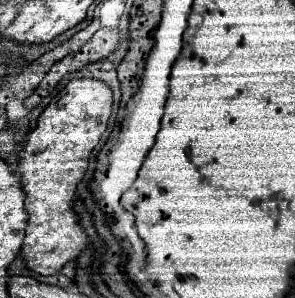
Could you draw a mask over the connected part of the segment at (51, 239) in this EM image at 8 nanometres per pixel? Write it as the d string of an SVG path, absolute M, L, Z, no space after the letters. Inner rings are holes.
M78 78L70 80L64 90L58 92L58 100L52 100L48 108L40 114L38 126L34 132L28 134L26 148L20 152L20 164L16 172L22 178L22 188L26 192L26 210L28 210L28 226L22 244L22 256L26 258L26 266L38 274L56 274L62 266L70 260L76 260L86 246L90 244L88 234L84 232L78 214L72 208L72 200L76 194L76 186L86 174L88 158L94 146L98 144L100 136L106 130L113 106L113 93L102 80L96 78Z

